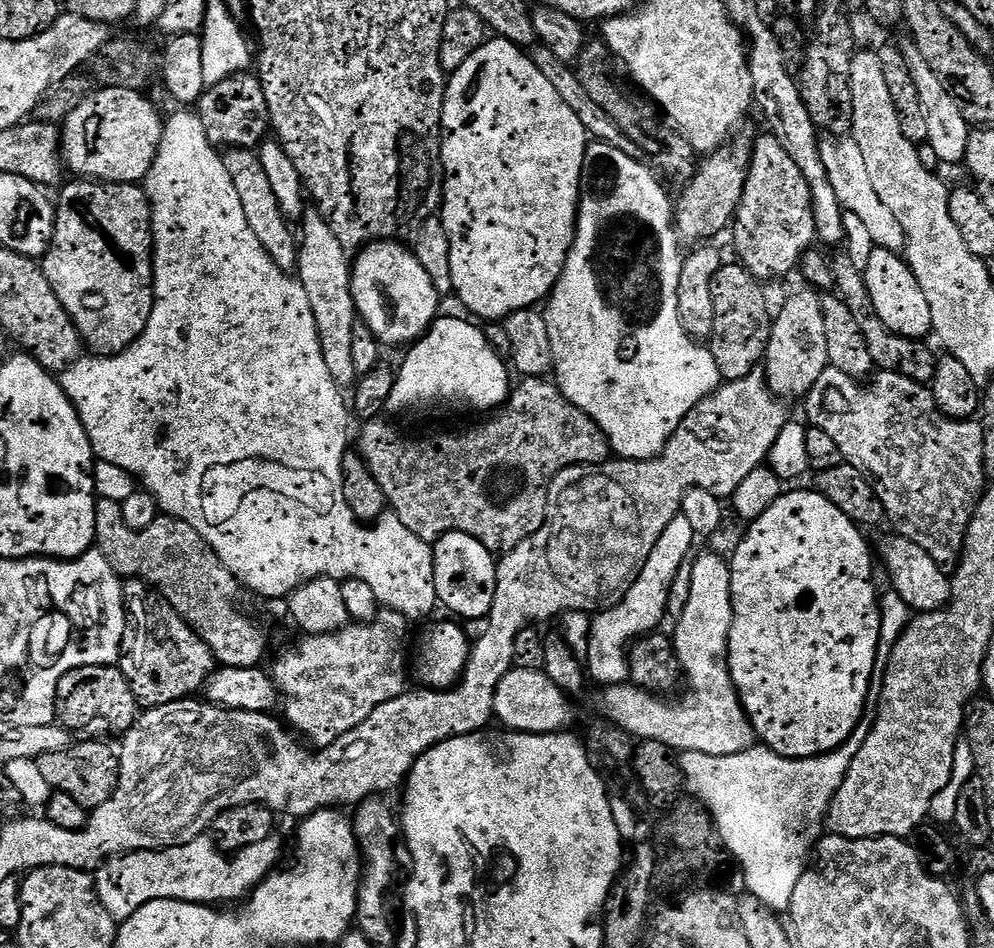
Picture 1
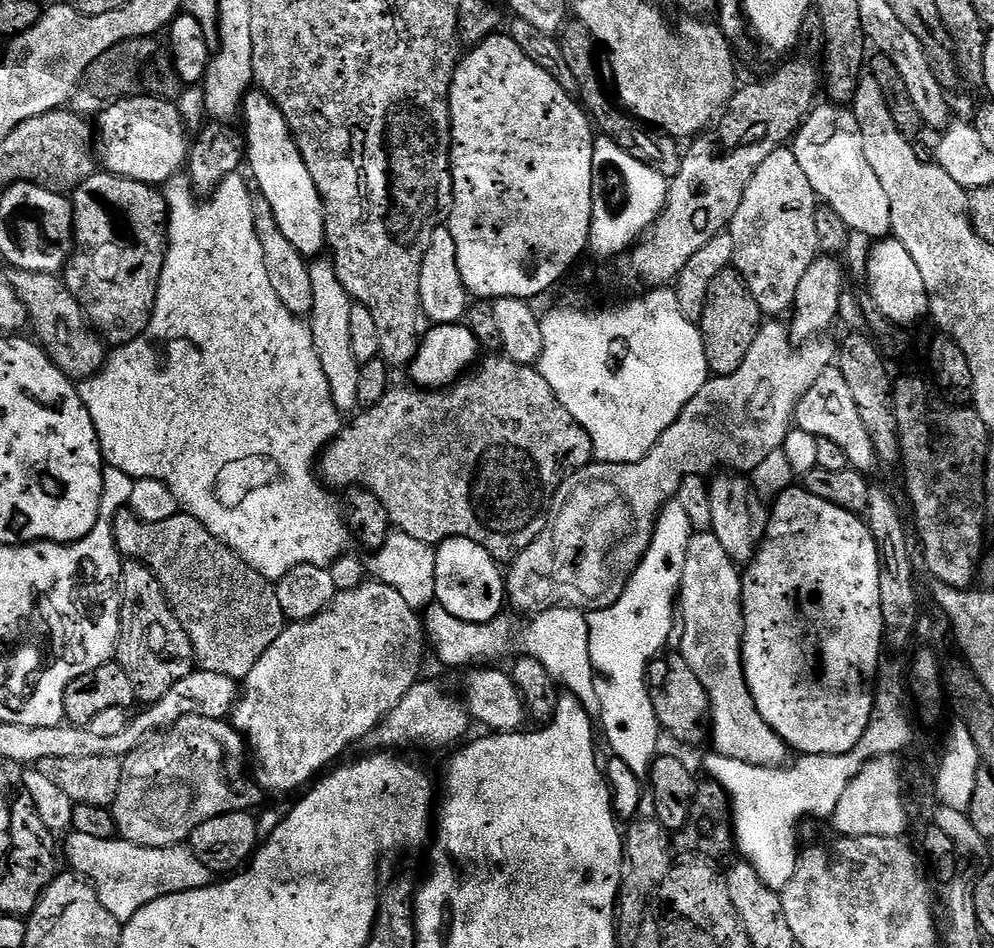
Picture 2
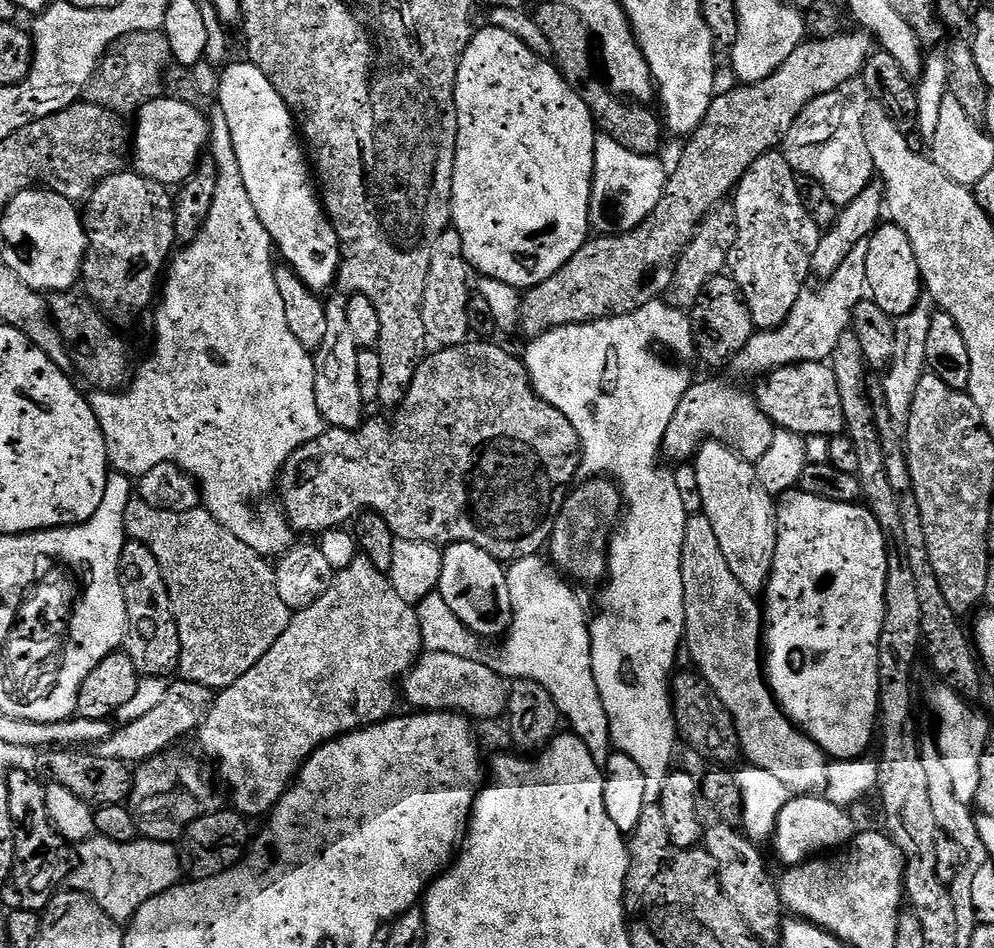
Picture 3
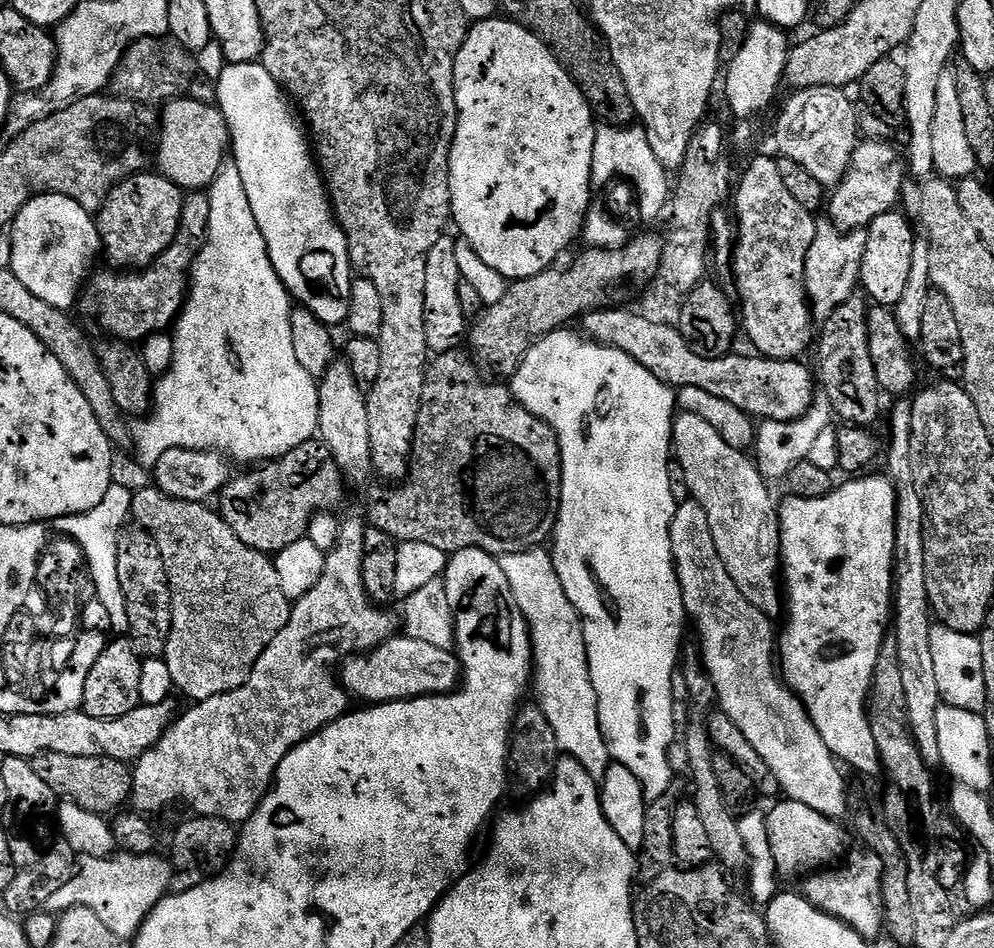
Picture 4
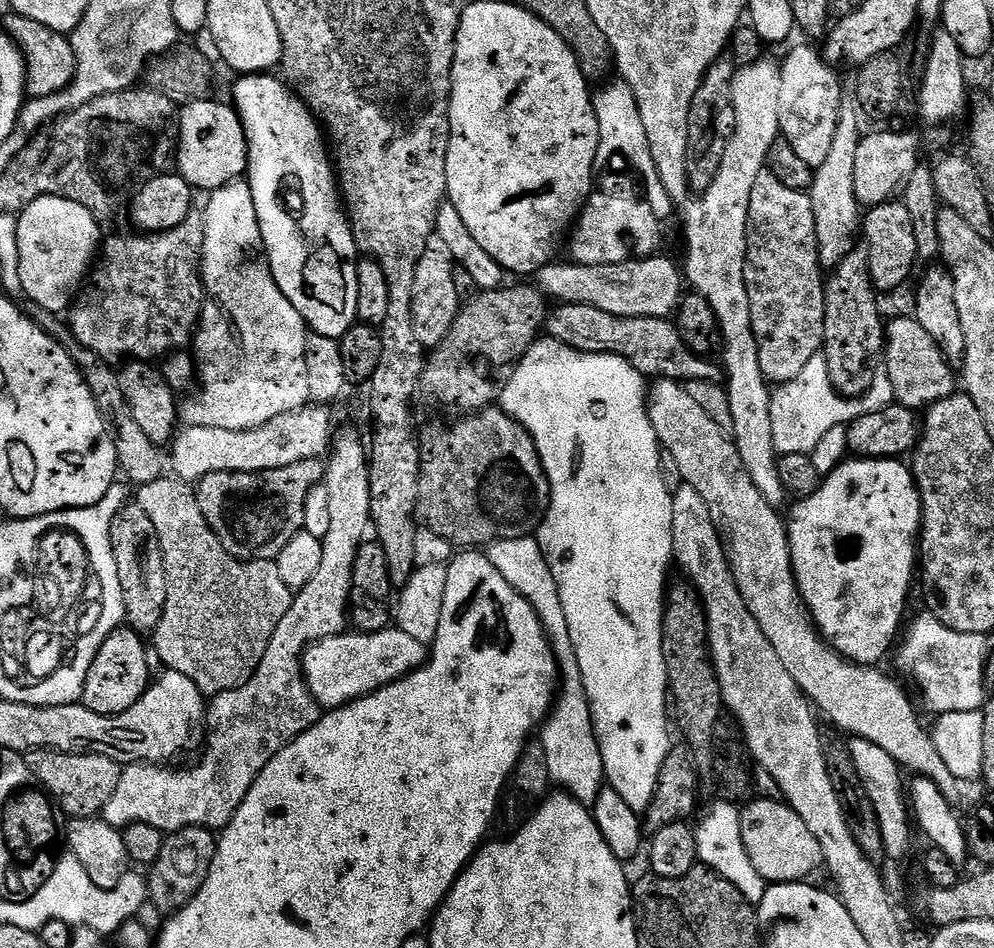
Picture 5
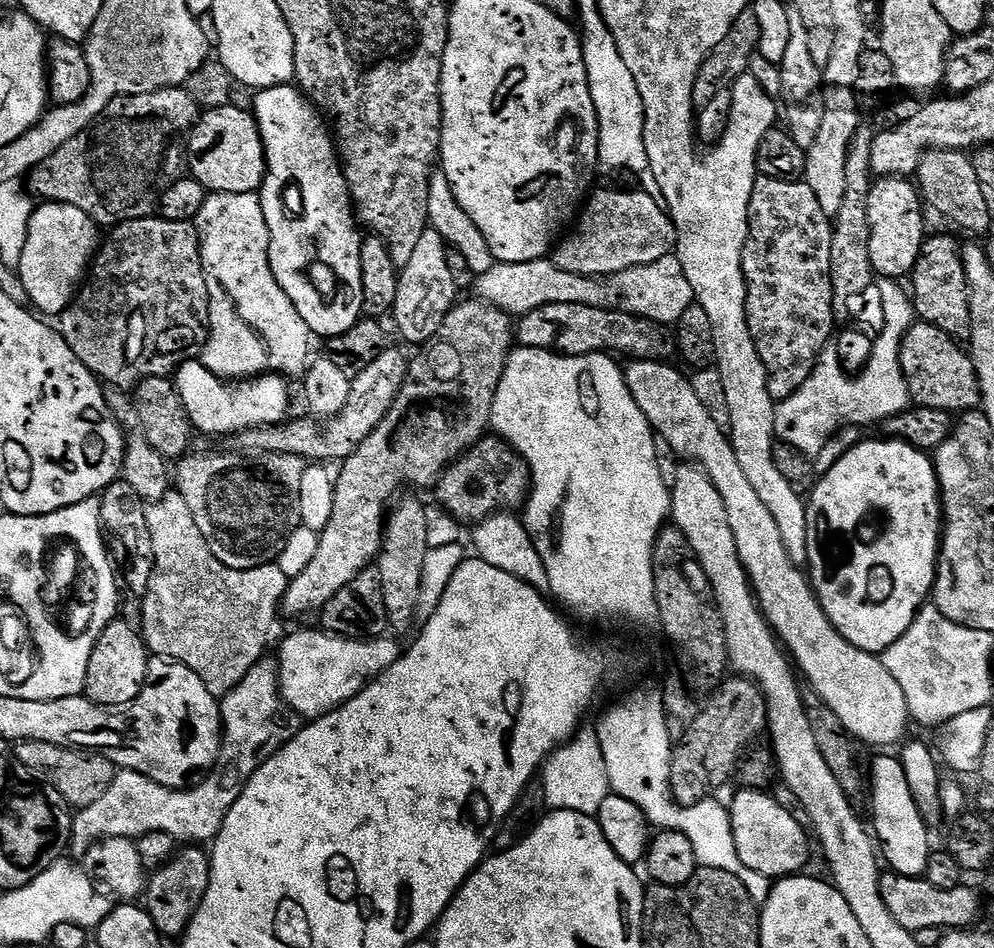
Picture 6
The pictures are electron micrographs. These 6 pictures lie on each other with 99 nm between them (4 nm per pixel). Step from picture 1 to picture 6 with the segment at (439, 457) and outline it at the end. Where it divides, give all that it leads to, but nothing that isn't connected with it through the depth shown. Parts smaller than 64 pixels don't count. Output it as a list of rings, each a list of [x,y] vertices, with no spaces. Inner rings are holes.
[[[495,434],[485,435],[475,446],[468,449],[455,464],[449,464],[440,477],[440,483],[434,489],[438,504],[459,522],[476,526],[493,513],[515,513],[523,509],[528,502],[528,493],[532,491],[532,474],[528,470],[528,463],[521,458],[508,441],[501,440]],[[208,452],[205,456],[189,454],[183,457],[174,468],[174,488],[182,494],[182,498],[186,498],[186,506],[190,506],[190,514],[194,514],[198,530],[202,530],[202,538],[206,538],[210,550],[214,550],[214,558],[218,558],[218,562],[234,570],[261,568],[263,564],[279,561],[288,535],[301,527],[298,489],[302,487],[306,462],[301,456],[282,456],[277,452],[232,452]]]

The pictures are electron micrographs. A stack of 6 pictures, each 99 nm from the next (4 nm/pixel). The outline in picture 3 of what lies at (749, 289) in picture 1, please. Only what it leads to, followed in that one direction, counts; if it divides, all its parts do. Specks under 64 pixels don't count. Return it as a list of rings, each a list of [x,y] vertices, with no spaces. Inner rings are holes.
[[[728,274],[715,276],[710,278],[710,282],[706,282],[698,302],[690,309],[690,319],[694,352],[712,368],[720,368],[723,364],[731,365],[742,346],[750,342],[754,331],[750,310],[746,306],[740,287]]]

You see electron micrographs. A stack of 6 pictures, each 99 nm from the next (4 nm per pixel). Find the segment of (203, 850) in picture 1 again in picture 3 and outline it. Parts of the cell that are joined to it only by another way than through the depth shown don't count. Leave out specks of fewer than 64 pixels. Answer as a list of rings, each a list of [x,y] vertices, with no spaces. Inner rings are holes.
[[[93,834],[89,840],[84,840],[81,844],[75,845],[74,856],[75,859],[76,856],[80,859],[77,864],[76,861],[74,864],[75,887],[79,891],[88,893],[103,908],[104,913],[117,922],[131,922],[134,914],[143,904],[150,902],[150,898],[176,887],[182,880],[182,876],[180,876],[182,857],[177,845],[172,842],[137,838],[129,844],[119,844],[113,840],[107,840],[105,836]]]

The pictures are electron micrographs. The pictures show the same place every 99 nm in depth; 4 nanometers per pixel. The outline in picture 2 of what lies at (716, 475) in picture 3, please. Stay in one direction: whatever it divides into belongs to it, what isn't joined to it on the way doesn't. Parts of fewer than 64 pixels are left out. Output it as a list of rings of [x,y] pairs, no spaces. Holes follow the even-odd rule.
[[[720,474],[716,478],[717,480],[713,479],[708,486],[712,519],[710,531],[718,538],[718,542],[722,542],[726,554],[730,554],[736,565],[747,566],[752,563],[756,551],[764,541],[764,531],[768,529],[769,509],[743,475]]]

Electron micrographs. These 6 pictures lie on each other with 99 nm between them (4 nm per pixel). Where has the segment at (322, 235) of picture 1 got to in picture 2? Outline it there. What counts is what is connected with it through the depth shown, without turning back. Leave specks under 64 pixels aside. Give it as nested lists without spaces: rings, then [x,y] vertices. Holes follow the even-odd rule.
[[[313,259],[308,269],[312,291],[310,327],[314,350],[318,350],[318,362],[322,362],[322,371],[326,373],[334,406],[342,414],[352,414],[358,408],[358,374],[361,365],[355,360],[350,348],[350,310],[354,302],[348,297],[346,290],[342,290],[342,282],[338,282],[338,274],[331,259]]]

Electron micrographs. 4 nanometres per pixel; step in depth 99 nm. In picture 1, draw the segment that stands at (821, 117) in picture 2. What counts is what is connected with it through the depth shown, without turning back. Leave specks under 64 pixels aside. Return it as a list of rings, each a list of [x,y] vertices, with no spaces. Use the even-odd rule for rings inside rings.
[[[824,138],[820,142],[822,166],[826,166],[826,174],[830,178],[830,186],[834,186],[834,194],[838,194],[838,202],[845,212],[856,215],[870,233],[873,245],[891,252],[904,252],[904,231],[898,218],[886,207],[886,202],[878,198],[874,190],[874,182],[862,159],[862,150],[858,150],[856,141],[851,138]]]

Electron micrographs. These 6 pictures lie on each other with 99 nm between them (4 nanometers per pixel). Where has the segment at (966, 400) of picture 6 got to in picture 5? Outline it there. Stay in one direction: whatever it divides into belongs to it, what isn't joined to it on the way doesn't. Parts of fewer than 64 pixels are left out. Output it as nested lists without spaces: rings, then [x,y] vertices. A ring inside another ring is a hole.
[[[911,315],[896,316],[887,321],[884,329],[883,369],[888,373],[890,386],[894,386],[895,403],[913,410],[927,410],[942,398],[957,395],[958,376],[949,364],[938,342],[922,330],[922,326]]]

